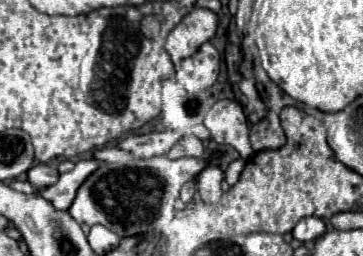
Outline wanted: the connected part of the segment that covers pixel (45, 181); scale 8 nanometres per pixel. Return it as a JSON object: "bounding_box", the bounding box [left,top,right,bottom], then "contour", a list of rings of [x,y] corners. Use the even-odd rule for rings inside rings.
{"bounding_box":[28,165,60,187],"contour":[[[34,165],[30,171],[28,171],[28,181],[36,187],[48,187],[48,185],[54,185],[54,181],[58,181],[60,173],[58,169],[54,167],[48,167],[48,165]]]}

